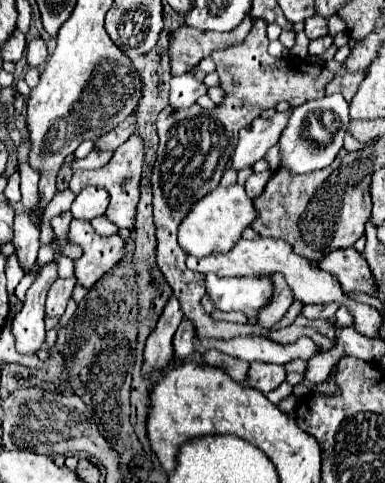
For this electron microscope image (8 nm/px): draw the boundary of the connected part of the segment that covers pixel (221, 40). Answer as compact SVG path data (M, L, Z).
M246 17L230 33L200 33L198 29L182 25L170 37L170 63L172 75L182 75L196 67L204 57L210 57L212 51L238 45L246 39L252 27L252 17Z

